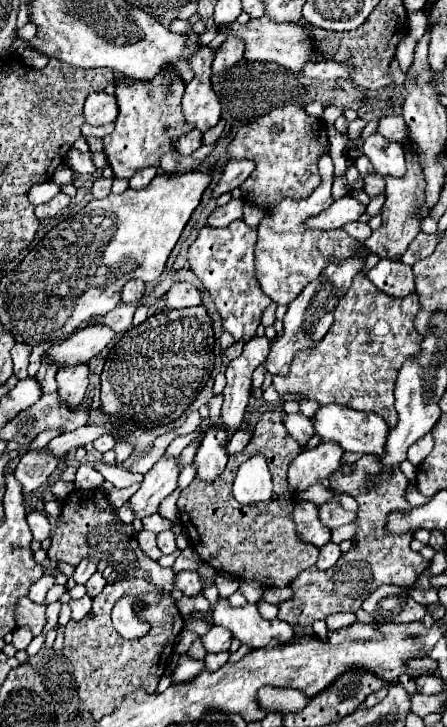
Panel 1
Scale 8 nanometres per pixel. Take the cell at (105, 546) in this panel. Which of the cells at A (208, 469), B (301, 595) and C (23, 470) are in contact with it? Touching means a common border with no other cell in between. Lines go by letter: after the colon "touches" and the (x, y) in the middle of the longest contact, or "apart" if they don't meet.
A: apart
B: apart
C: apart

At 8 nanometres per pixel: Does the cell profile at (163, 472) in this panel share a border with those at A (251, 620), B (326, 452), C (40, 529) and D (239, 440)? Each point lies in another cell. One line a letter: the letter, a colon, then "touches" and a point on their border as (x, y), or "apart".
A: apart
B: apart
C: apart
D: apart

